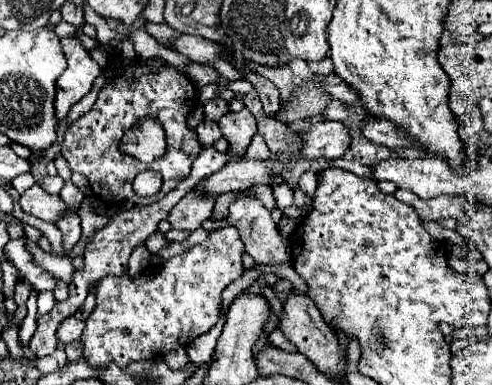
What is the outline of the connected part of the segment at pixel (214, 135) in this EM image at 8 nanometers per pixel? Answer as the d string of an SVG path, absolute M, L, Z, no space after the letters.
M205 119L197 125L197 139L201 145L213 145L219 137L221 137L221 131L219 131L219 125L215 121Z

